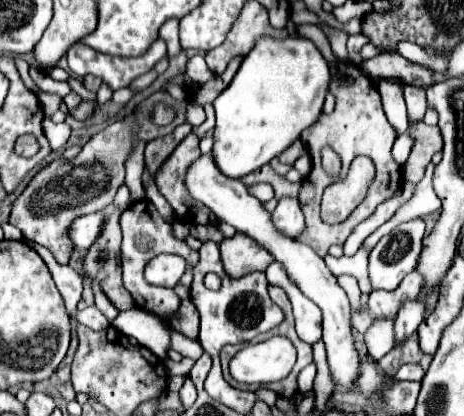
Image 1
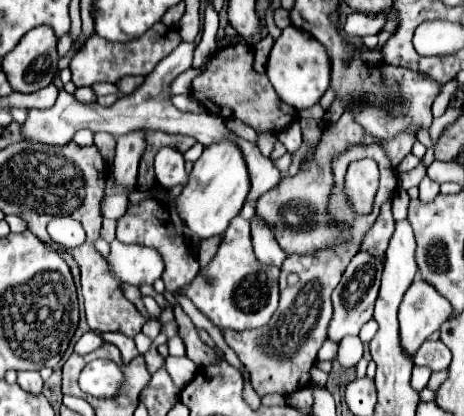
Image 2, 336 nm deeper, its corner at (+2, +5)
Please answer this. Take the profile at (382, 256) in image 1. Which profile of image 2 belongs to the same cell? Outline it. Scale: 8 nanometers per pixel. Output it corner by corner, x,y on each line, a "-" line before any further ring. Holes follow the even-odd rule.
359,251
349,267
345,269
337,289
333,291
333,319
329,323
329,339
339,343
345,335
357,335
359,329
373,317
373,303
379,293
379,283
381,283
381,273
383,273
383,261
377,261
373,255

